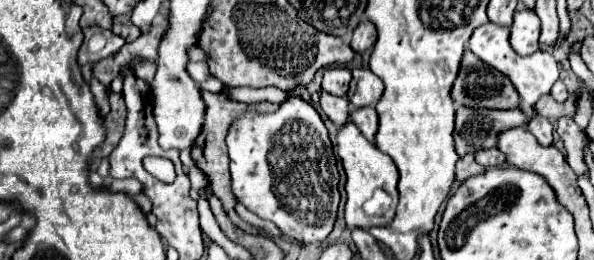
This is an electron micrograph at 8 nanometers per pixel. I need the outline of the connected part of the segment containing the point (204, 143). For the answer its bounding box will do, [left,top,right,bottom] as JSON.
[192,91,280,235]

